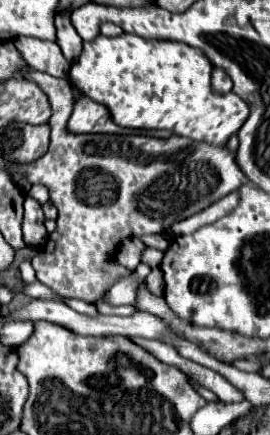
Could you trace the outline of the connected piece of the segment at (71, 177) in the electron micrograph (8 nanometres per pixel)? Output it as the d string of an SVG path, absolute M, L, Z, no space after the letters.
M27 71L25 79L35 81L43 89L53 115L49 119L49 151L21 169L29 183L41 183L49 189L51 203L59 211L57 229L33 257L33 269L37 279L61 297L95 303L117 279L131 273L113 259L123 239L165 233L173 223L203 211L249 183L249 177L241 173L231 153L239 146L236 134L227 147L205 145L177 135L169 139L145 135L73 135L67 131L67 119L75 101L71 83L41 71Z

